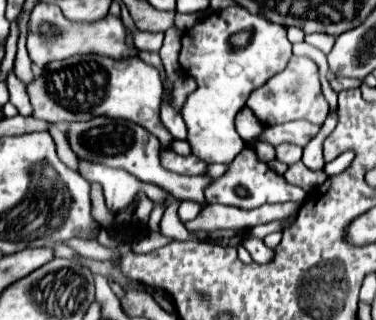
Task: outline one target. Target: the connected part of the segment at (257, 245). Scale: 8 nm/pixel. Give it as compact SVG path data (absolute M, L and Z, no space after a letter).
M257 237L245 239L243 247L249 251L249 255L253 257L253 261L257 261L257 263L269 263L269 259L273 255L273 251L269 247L265 247L265 243L261 239L257 239Z

